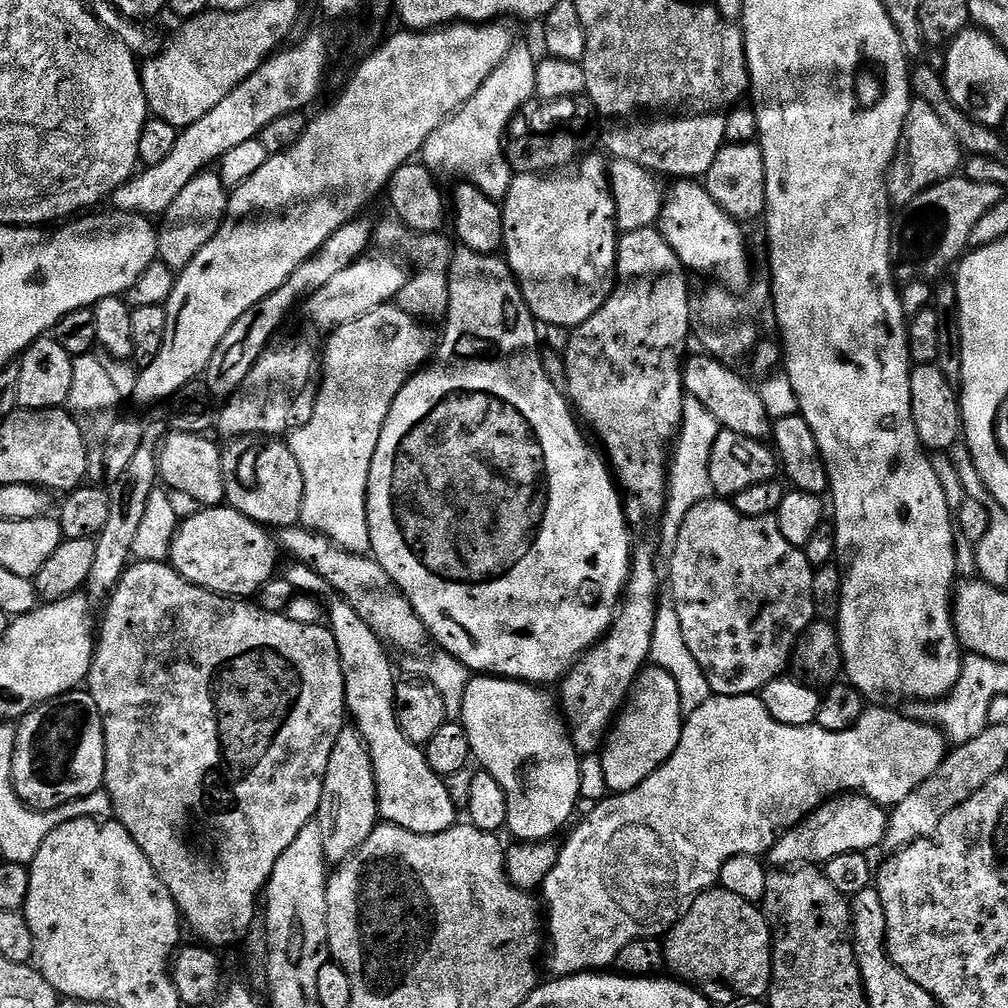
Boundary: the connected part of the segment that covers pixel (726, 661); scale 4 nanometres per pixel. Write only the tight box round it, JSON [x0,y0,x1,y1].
[671,498,817,696]

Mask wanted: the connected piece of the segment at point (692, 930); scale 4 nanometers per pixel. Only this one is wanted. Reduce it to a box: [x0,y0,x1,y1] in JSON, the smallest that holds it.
[662,886,772,1001]

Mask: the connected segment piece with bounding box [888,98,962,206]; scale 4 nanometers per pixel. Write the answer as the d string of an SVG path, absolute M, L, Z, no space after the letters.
M919 98L913 99L908 121L904 124L902 144L906 152L908 148L908 176L904 176L900 166L893 167L888 178L888 194L892 197L893 205L906 205L920 192L925 192L930 186L948 180L961 171L962 149L960 142L950 132L946 122L938 116L934 106L930 106L930 102Z

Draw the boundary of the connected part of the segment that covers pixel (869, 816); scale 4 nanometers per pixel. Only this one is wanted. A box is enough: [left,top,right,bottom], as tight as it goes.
[766,794,888,870]

